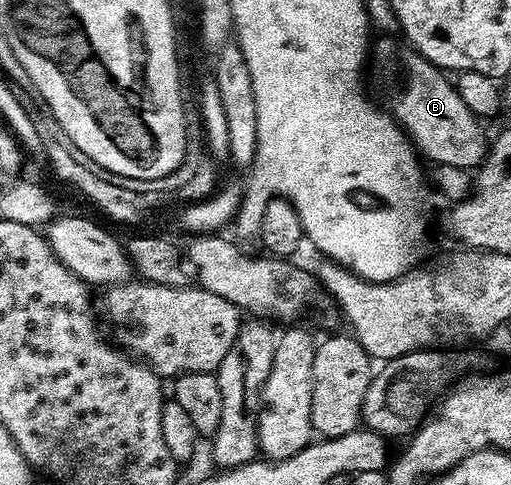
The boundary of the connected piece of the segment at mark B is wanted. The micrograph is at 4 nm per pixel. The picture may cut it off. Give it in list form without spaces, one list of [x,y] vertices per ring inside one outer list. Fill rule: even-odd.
[[[381,36],[371,46],[371,70],[373,66],[374,72],[377,73],[378,84],[385,86],[385,94],[389,97],[387,103],[389,113],[400,124],[409,141],[417,147],[417,153],[422,159],[430,158],[430,163],[438,166],[451,164],[455,168],[468,171],[480,167],[487,153],[487,138],[485,142],[485,134],[481,131],[482,123],[479,118],[470,108],[467,108],[467,104],[463,102],[456,85],[446,71],[433,62],[428,62],[418,50],[414,50],[404,41],[401,41],[402,43],[397,41],[401,40],[393,36]]]

